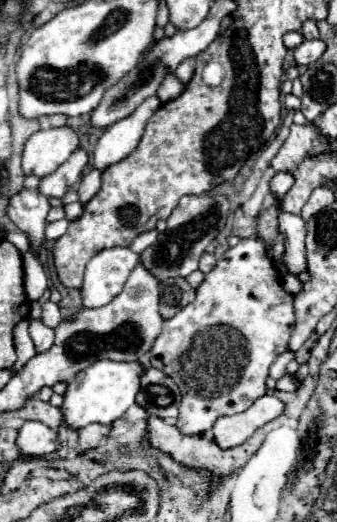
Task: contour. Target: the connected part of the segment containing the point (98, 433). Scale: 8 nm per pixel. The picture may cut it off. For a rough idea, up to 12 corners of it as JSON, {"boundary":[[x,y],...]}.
{"boundary":[[100,423],[80,429],[78,445],[90,451],[110,433],[110,425]]}

